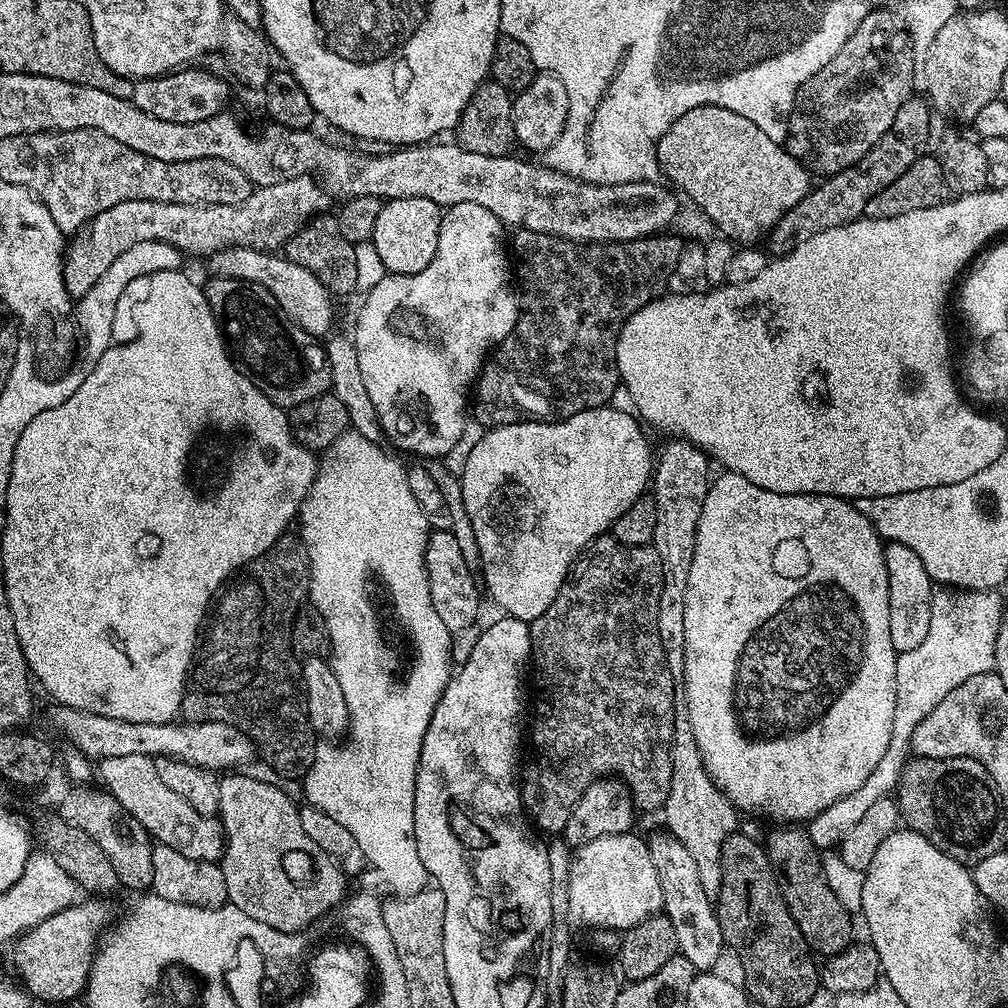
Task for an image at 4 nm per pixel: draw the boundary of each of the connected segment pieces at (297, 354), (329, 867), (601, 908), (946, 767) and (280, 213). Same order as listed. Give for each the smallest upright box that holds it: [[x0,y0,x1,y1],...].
[[203,276,332,410],[218,774,344,932],[569,832,663,930],[894,756,1005,866],[64,176,330,297]]

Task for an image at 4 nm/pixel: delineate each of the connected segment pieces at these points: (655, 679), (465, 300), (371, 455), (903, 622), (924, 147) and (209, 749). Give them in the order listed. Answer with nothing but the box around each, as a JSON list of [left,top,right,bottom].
[[521,534,678,833],[354,202,518,458],[298,431,454,897],[885,542,934,654],[767,94,932,257],[52,704,257,770]]

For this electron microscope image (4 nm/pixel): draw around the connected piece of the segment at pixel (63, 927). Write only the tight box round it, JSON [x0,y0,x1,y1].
[12,899,113,1004]

